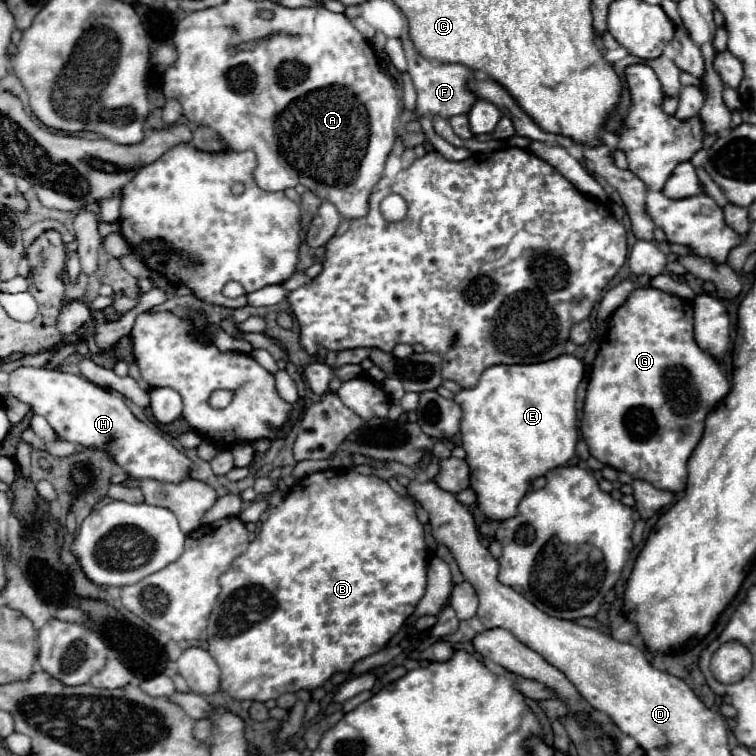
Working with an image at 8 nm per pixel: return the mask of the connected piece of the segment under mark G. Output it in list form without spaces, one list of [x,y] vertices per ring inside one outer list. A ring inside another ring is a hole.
[[[643,287],[643,289],[635,289],[627,303],[621,305],[615,313],[613,313],[613,327],[607,331],[605,339],[601,341],[597,359],[593,363],[593,371],[591,371],[591,379],[589,379],[589,387],[587,387],[587,397],[585,397],[585,405],[583,405],[583,419],[581,419],[581,433],[585,443],[589,445],[589,451],[595,459],[599,459],[605,465],[611,465],[617,471],[625,471],[629,473],[633,479],[643,479],[647,483],[651,483],[657,489],[665,489],[671,493],[679,493],[685,489],[687,483],[687,459],[693,453],[693,449],[697,447],[701,435],[703,435],[703,423],[705,417],[717,407],[717,403],[729,393],[729,381],[723,375],[719,363],[707,355],[705,351],[701,351],[693,339],[693,307],[689,301],[683,301],[679,297],[673,297],[669,293],[663,293],[659,289],[651,289],[651,287]]]

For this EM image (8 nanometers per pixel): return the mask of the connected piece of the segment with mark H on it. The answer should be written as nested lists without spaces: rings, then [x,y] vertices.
[[[19,367],[9,375],[9,387],[11,395],[27,403],[33,413],[43,415],[61,439],[103,449],[131,477],[179,483],[189,477],[193,469],[191,459],[167,443],[155,429],[139,421],[117,393],[85,377],[65,375],[59,369]]]

